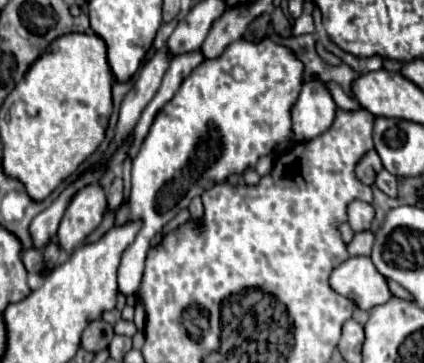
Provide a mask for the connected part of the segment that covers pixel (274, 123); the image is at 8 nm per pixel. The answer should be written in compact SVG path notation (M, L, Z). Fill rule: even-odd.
M238 39L222 53L222 57L214 61L202 61L190 73L190 77L184 79L176 95L156 115L148 137L132 161L130 215L132 221L142 221L142 227L134 243L130 243L122 255L118 269L118 293L134 295L138 291L152 237L184 207L188 207L192 197L202 195L214 183L226 181L230 173L244 173L246 167L256 167L256 161L276 147L278 151L284 151L292 143L290 109L302 87L302 73L302 63L282 45L276 45L270 39L262 39L256 45L248 43L246 39ZM232 67L244 69L242 81L232 77Z

